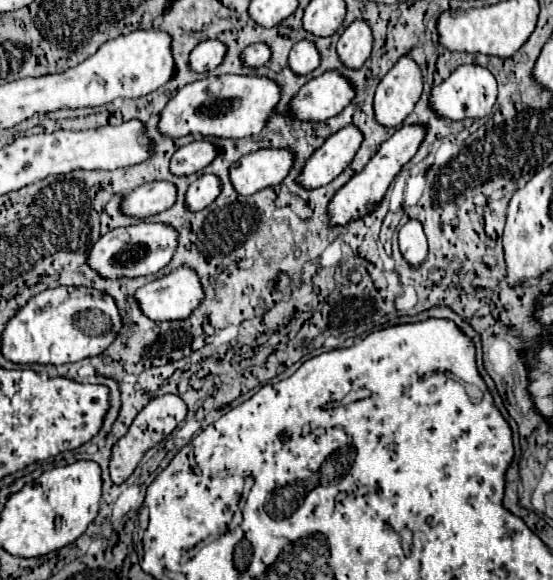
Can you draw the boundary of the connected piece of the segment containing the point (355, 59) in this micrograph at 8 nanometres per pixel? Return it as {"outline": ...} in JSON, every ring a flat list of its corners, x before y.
{"outline":[[354,20,338,40,338,56,350,68,360,68,372,50,372,28,366,20]]}

